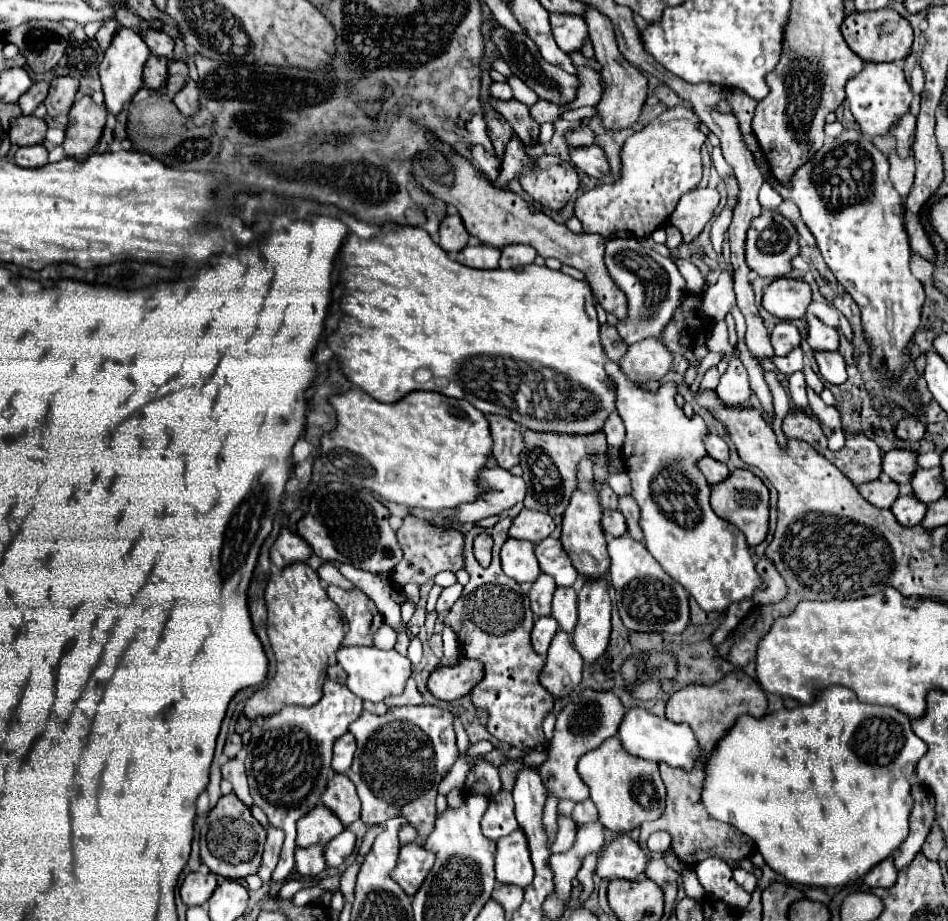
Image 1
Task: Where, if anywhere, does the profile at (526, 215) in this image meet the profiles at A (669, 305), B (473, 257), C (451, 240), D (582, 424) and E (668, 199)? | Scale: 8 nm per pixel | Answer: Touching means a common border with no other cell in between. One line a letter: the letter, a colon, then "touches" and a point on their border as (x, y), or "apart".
A: touches (615, 282)
B: touches (491, 245)
C: touches (463, 224)
D: touches (590, 288)
E: touches (596, 233)

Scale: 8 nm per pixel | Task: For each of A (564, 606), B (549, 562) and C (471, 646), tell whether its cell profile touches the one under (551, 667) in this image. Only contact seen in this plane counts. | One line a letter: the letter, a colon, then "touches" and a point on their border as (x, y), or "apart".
A: touches (564, 630)
B: apart
C: touches (542, 685)

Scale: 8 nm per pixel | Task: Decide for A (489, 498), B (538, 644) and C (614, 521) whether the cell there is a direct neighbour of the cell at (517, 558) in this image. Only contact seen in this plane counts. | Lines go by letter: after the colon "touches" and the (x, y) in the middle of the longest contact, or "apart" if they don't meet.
A: apart
B: apart
C: apart

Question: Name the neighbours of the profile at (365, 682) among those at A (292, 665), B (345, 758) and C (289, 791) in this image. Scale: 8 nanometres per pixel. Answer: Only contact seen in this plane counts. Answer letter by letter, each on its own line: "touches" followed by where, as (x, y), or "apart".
A: touches (335, 654)
B: apart
C: touches (354, 693)

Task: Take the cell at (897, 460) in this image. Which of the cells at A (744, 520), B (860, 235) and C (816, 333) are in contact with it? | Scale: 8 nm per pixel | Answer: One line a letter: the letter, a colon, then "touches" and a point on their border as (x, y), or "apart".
A: apart
B: apart
C: apart

